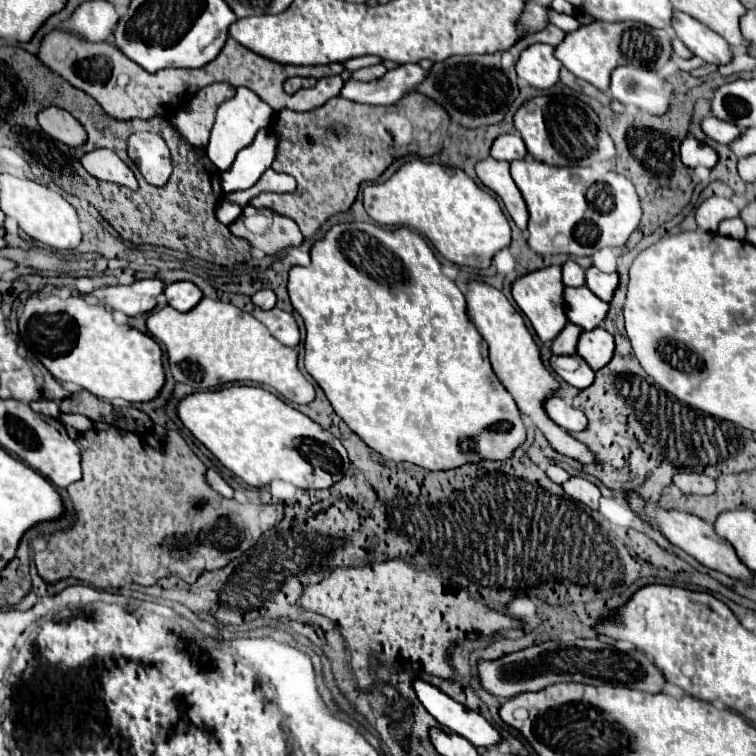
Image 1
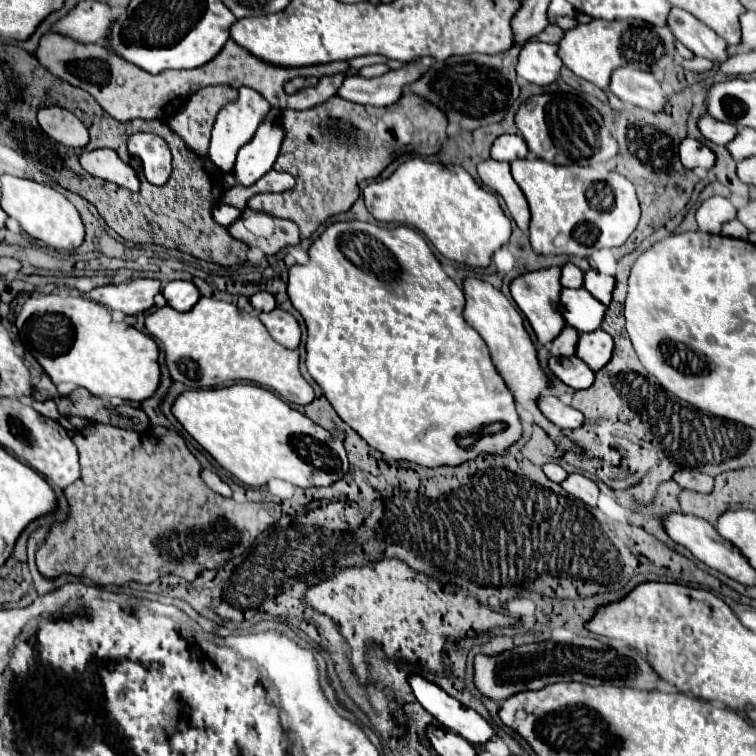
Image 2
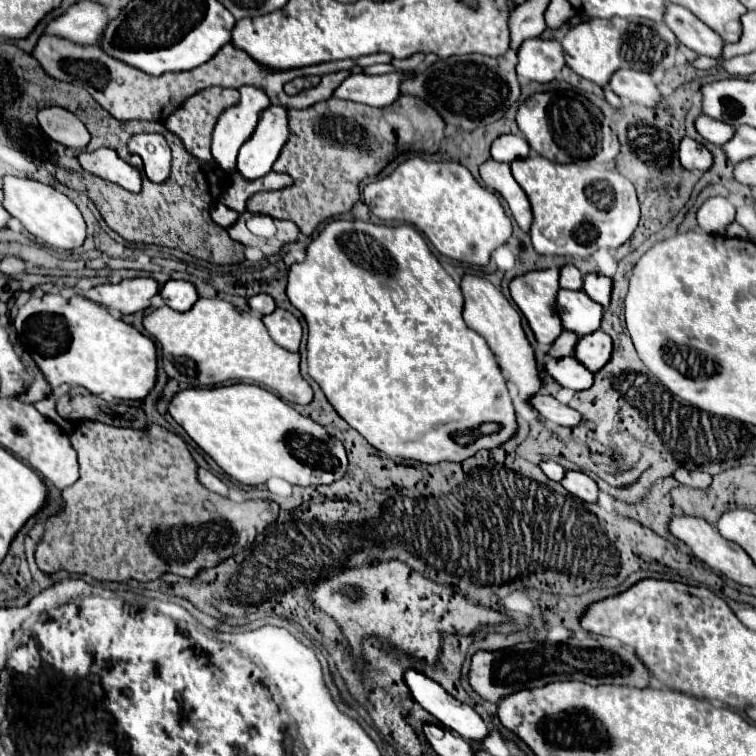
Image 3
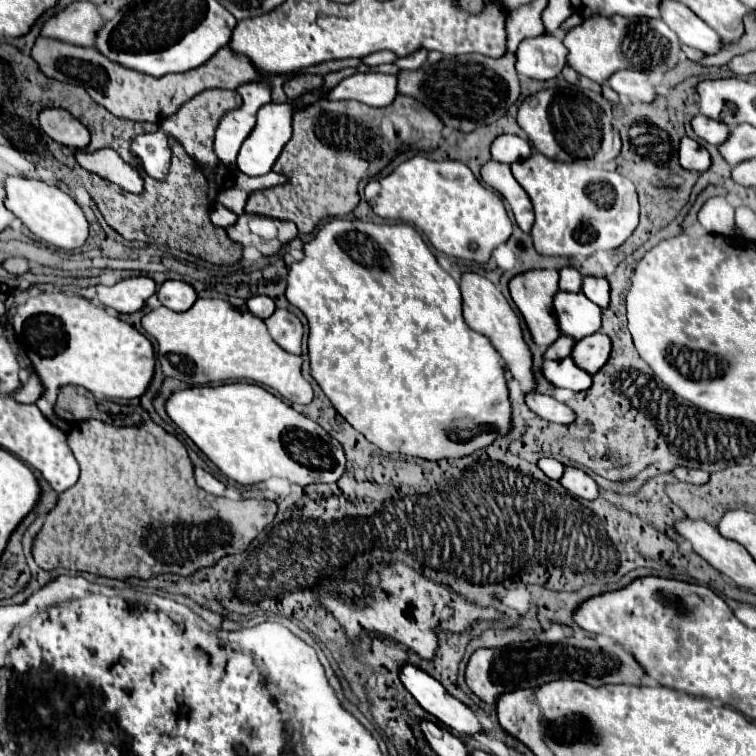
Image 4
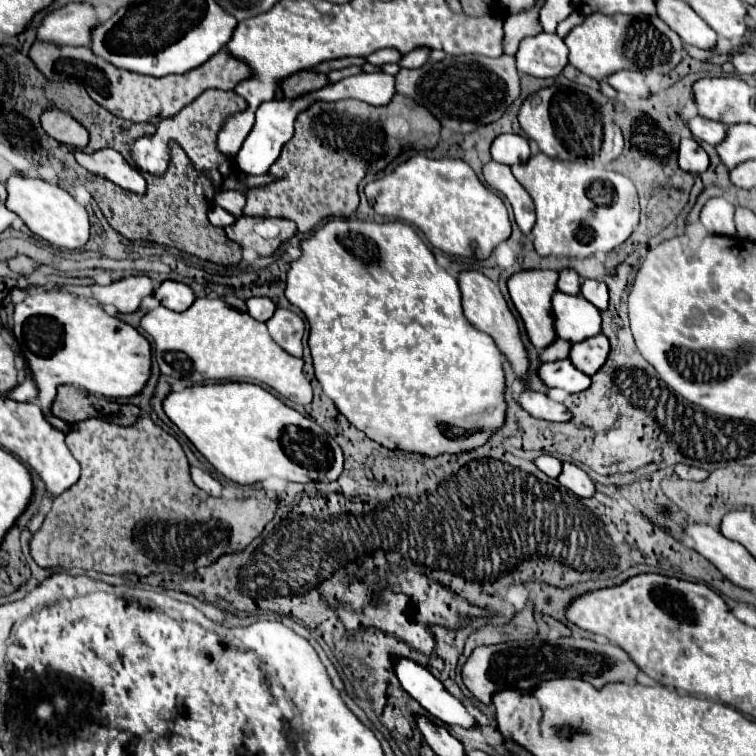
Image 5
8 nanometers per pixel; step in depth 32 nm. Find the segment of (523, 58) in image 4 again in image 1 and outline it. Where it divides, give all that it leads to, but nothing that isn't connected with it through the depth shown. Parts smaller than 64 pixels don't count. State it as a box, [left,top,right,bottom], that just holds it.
[516,44,560,88]

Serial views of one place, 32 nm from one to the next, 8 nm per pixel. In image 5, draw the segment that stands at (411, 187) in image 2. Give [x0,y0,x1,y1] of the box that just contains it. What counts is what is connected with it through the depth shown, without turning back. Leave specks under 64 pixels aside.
[364,156,510,258]

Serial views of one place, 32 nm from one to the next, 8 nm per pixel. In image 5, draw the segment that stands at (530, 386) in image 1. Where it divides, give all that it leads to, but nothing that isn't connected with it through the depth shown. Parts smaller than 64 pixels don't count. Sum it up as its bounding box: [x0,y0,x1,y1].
[458,270,528,376]

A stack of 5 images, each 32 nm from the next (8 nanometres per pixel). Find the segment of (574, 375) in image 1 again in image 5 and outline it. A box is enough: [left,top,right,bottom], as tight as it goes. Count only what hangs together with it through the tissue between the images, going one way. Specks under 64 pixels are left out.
[538,360,590,394]

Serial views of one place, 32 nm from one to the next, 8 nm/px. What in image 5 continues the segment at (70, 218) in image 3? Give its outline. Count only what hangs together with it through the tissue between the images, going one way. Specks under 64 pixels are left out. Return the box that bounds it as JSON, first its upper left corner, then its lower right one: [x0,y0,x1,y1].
[6,176,90,248]

